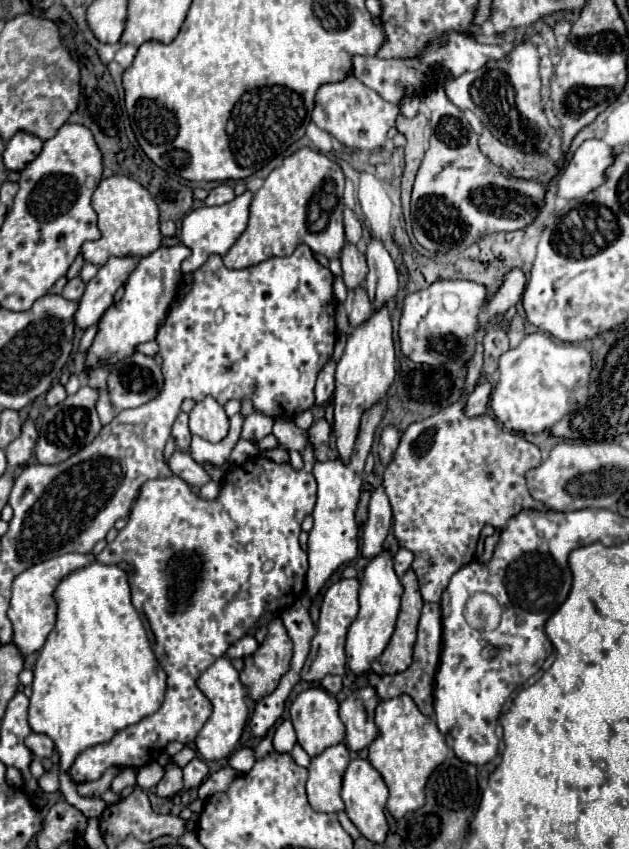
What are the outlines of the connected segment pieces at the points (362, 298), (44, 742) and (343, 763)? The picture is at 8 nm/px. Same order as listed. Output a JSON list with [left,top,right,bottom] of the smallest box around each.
[[343,288,373,328],[25,732,55,758],[307,744,351,814]]

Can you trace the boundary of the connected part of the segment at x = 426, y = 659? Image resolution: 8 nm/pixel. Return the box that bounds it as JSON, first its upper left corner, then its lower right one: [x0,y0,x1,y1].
[367,604,443,718]

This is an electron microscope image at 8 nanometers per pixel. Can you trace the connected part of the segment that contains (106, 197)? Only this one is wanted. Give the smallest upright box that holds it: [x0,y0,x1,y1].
[81,176,161,266]

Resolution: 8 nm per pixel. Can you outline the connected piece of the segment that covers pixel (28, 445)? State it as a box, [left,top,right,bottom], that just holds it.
[7,420,37,468]

